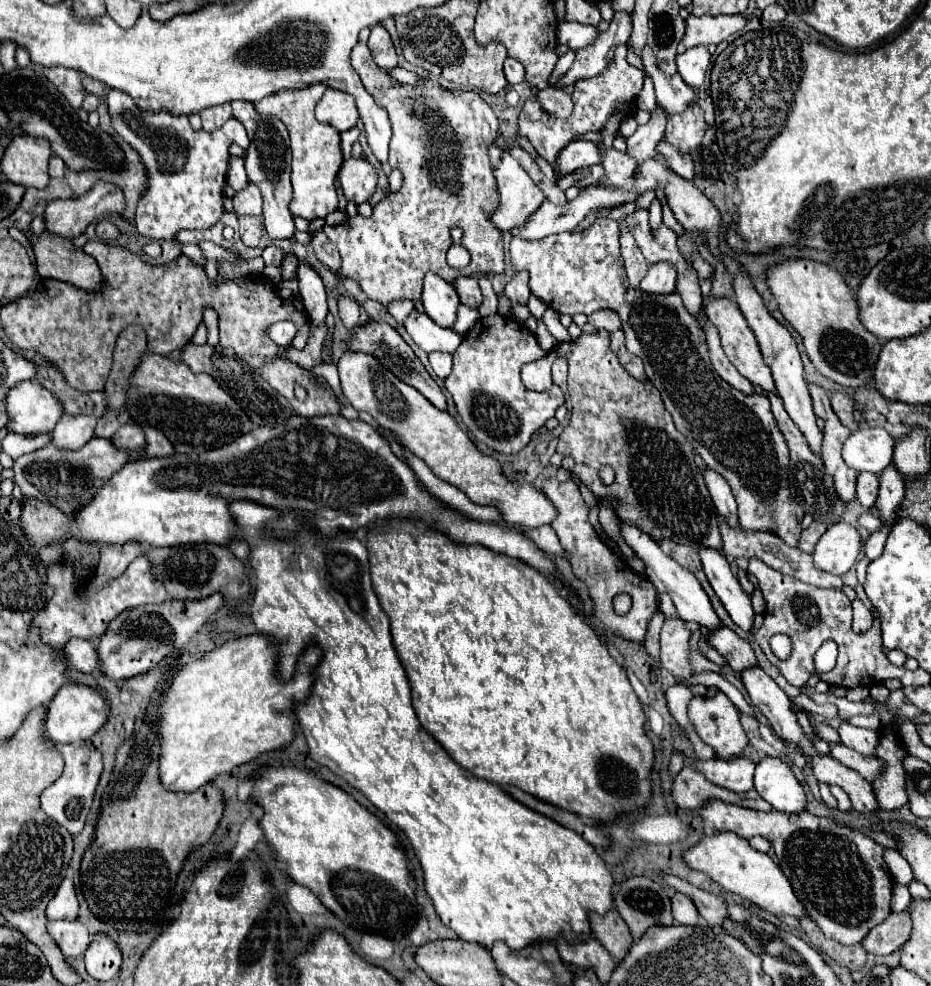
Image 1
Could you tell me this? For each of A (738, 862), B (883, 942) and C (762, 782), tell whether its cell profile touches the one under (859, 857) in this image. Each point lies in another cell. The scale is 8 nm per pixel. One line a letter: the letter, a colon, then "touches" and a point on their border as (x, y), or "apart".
A: touches (793, 889)
B: touches (876, 926)
C: touches (788, 812)

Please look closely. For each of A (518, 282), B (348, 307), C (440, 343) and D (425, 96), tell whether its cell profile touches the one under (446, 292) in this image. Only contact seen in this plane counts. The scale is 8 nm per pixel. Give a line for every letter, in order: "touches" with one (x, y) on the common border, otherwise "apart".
A: apart
B: apart
C: touches (435, 321)
D: touches (438, 275)

